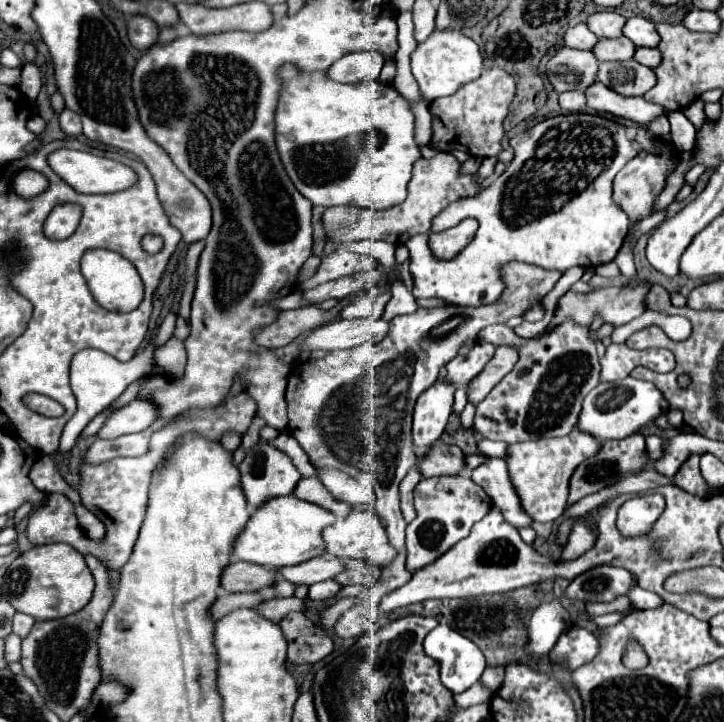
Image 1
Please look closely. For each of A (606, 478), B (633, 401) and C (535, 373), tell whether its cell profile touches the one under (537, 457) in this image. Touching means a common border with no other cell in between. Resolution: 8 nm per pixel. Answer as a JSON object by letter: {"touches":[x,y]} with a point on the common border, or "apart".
{"A":{"touches":[575,469]},"B":{"touches":[589,434]},"C":{"touches":[541,437]}}

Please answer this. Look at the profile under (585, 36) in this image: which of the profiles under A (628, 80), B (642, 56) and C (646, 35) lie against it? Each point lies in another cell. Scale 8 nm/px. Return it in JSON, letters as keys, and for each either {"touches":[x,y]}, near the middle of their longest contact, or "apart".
{"A":"apart","B":"apart","C":"apart"}

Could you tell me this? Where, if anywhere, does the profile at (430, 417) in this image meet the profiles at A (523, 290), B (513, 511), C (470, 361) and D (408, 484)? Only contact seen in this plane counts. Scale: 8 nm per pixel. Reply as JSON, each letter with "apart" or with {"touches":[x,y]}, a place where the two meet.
{"A":{"touches":[413,413]},"B":"apart","C":{"touches":[448,381]},"D":"apart"}

